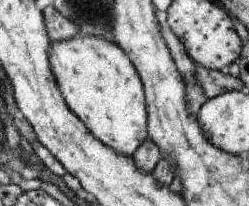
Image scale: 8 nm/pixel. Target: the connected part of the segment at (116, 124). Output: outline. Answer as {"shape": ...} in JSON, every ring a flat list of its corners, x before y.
{"shape":[[79,31,73,38,55,41,50,46,50,67,54,73,63,100,87,125,87,128,103,144,124,155,133,156,142,142,148,137,148,114,146,109,145,86,141,75,130,56,115,42,105,37,88,35]]}

